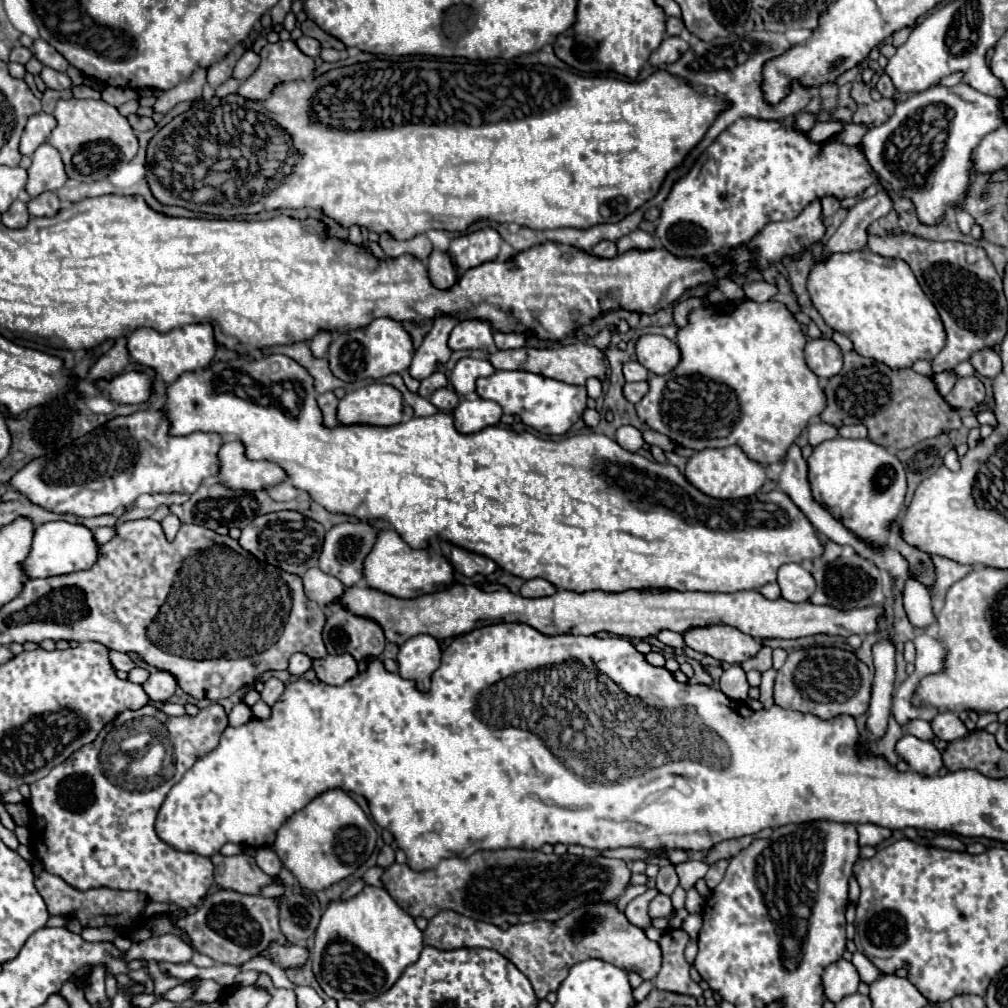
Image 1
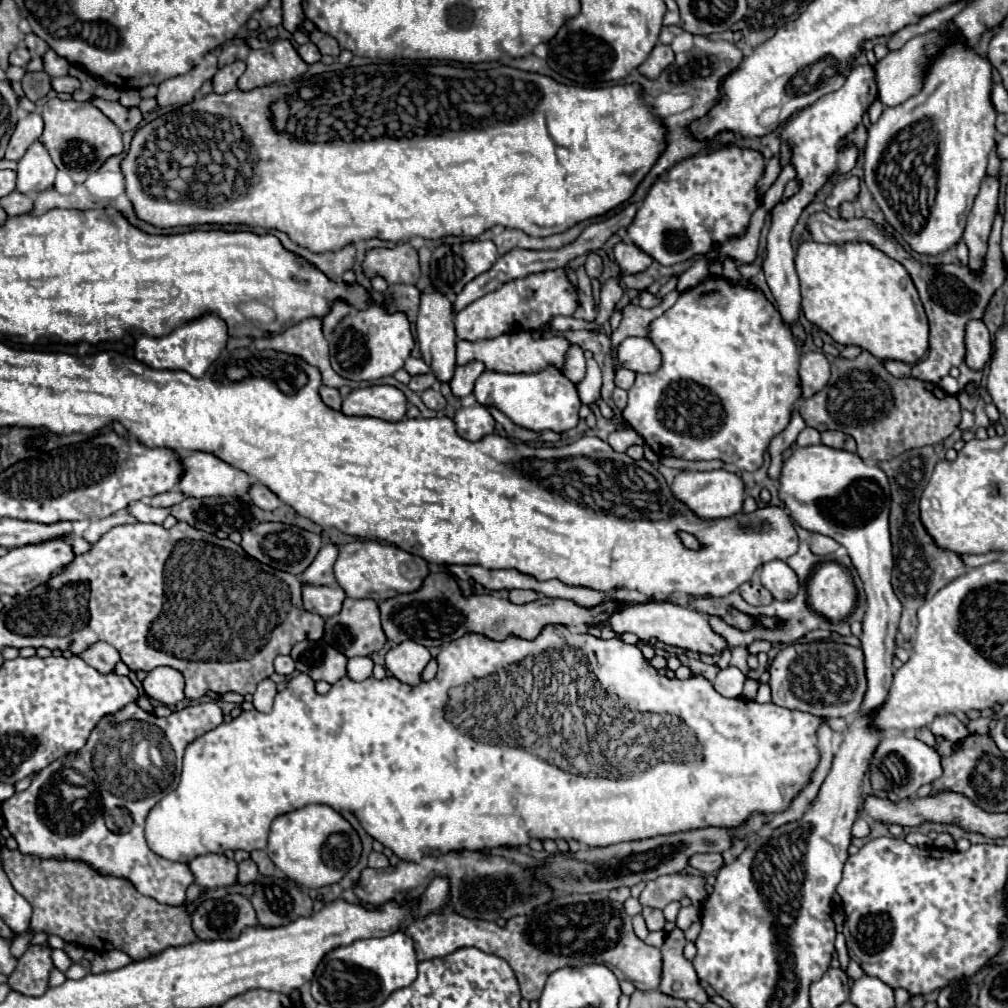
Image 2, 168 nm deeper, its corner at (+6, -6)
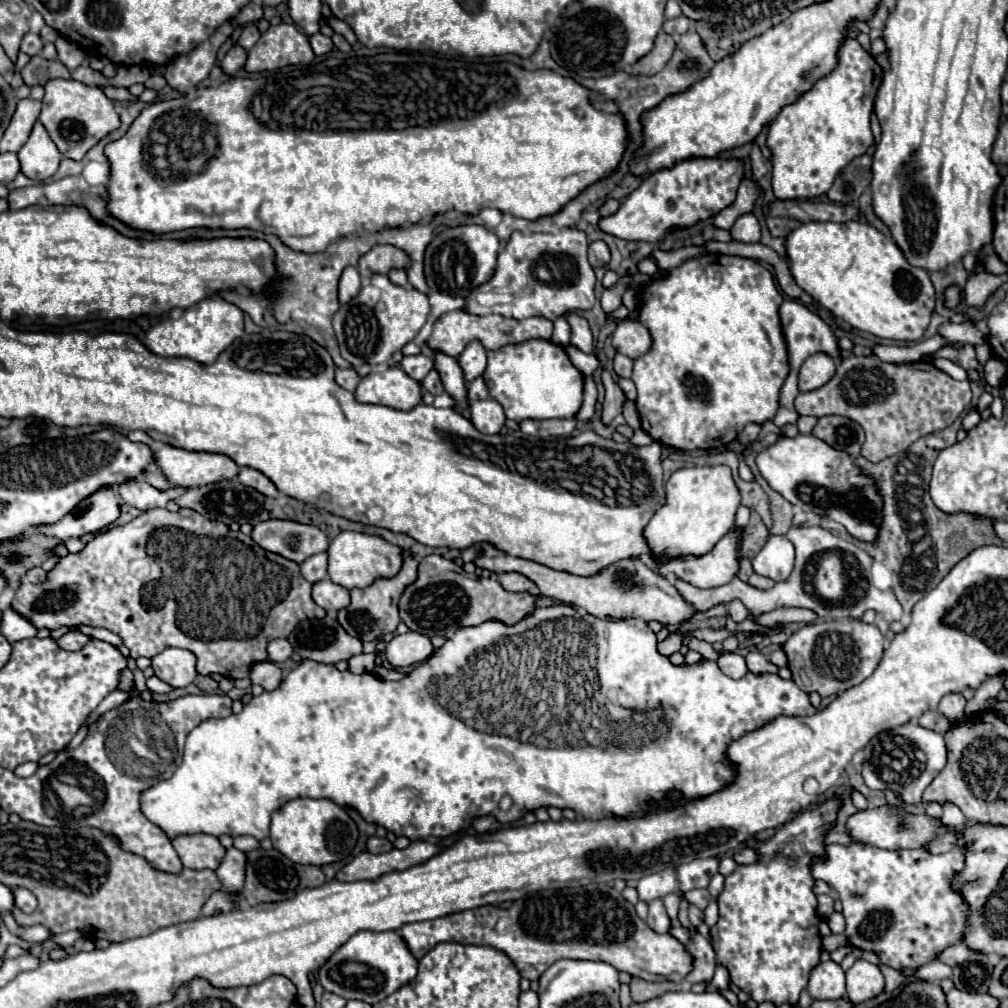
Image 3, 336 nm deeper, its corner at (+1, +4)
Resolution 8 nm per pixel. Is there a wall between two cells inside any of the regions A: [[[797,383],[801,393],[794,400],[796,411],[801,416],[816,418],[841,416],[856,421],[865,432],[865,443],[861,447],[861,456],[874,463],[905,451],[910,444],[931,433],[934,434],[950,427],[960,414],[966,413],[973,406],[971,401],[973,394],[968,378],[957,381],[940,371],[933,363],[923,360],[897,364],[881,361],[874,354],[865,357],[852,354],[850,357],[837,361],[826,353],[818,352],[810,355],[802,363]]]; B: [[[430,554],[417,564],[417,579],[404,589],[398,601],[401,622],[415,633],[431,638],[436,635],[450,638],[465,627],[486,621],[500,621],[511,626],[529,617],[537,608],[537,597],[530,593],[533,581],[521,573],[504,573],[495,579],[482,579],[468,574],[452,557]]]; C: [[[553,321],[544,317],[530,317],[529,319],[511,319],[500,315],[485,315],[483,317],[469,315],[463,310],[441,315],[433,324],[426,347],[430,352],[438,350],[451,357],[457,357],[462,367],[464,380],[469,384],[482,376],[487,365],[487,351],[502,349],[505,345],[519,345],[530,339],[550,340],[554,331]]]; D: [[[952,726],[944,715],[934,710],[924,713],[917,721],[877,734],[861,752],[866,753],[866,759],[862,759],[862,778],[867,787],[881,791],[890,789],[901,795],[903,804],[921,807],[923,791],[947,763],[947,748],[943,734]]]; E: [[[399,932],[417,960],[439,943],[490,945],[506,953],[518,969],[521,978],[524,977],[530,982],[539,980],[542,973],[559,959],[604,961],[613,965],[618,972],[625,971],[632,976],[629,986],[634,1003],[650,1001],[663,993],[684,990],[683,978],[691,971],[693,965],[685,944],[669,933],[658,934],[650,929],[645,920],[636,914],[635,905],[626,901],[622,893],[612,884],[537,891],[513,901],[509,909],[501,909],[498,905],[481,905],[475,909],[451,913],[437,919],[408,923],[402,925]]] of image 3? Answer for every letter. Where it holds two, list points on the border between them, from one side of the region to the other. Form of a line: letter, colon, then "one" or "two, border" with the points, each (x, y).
A: two, border (838, 361), (834, 374), (826, 382), (812, 390), (801, 392)
B: two, border (498, 577), (498, 582), (507, 590), (529, 592)
C: two, border (487, 350), (474, 339), (463, 349), (458, 357)
D: two, border (915, 721), (926, 728), (942, 734)
E: two, border (632, 976), (639, 976), (648, 981), (670, 980), (683, 983)

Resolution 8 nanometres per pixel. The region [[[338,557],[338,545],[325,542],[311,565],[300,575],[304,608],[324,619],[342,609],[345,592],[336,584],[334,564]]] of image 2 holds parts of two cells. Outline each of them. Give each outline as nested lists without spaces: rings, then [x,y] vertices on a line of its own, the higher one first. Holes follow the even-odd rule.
[[[325,542],[311,565],[300,575],[302,584],[334,587],[334,564],[338,557],[338,545]]]
[[[302,584],[304,608],[324,619],[339,613],[344,599],[346,599],[345,592],[338,584],[334,587]]]

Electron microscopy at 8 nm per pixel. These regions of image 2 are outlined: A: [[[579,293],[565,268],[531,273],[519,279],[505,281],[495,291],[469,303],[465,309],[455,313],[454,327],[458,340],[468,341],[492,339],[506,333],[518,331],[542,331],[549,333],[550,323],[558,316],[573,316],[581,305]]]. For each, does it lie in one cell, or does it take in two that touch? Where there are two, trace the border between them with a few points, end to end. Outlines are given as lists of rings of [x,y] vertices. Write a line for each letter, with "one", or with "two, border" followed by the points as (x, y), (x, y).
A: one

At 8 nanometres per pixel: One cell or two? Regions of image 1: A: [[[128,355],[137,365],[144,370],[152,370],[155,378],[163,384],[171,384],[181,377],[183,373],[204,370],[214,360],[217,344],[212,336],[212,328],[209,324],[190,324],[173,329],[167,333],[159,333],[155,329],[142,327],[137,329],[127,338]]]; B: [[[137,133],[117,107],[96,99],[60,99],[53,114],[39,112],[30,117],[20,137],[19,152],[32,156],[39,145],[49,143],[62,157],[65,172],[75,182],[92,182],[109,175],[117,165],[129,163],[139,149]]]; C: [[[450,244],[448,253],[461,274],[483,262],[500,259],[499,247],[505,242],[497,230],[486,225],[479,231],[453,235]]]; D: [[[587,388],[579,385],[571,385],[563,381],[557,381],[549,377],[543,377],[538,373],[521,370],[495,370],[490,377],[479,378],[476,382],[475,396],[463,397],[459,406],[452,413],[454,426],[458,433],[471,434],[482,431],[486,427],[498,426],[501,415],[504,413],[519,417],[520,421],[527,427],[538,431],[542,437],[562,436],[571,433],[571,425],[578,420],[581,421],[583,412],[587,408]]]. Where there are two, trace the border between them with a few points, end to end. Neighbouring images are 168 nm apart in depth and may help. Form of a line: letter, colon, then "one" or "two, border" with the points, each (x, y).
A: one
B: two, border (52, 114), (56, 125), (50, 131), (46, 142)
C: one
D: two, border (474, 396), (493, 400), (500, 407), (502, 413)

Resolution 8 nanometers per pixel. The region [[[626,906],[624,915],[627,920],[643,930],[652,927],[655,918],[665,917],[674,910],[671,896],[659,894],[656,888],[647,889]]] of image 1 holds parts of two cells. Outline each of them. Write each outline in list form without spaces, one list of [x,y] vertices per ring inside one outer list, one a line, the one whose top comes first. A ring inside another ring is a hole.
[[[647,889],[643,895],[632,899],[625,908],[624,915],[627,920],[639,929],[652,927],[652,917],[649,915],[649,904],[659,894],[658,889]]]
[[[658,894],[649,904],[649,915],[652,917],[652,920],[655,918],[665,917],[669,915],[671,911],[674,910],[671,896]]]

